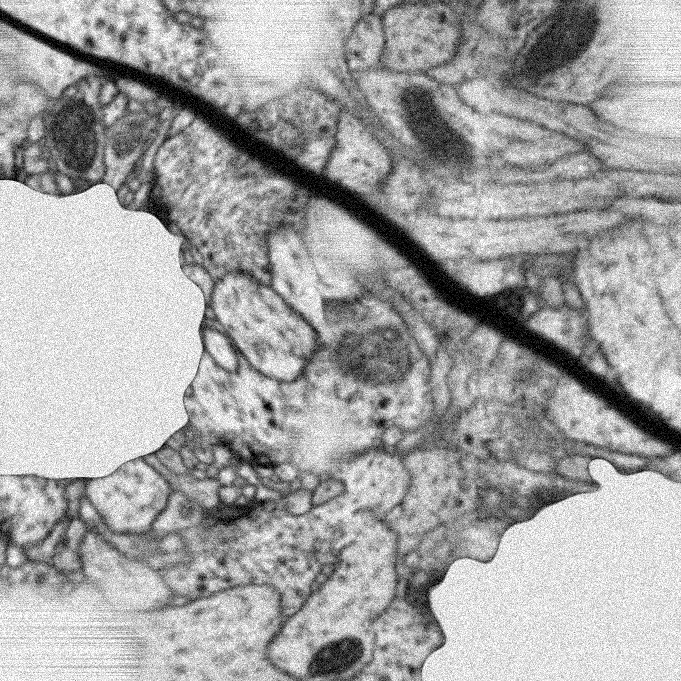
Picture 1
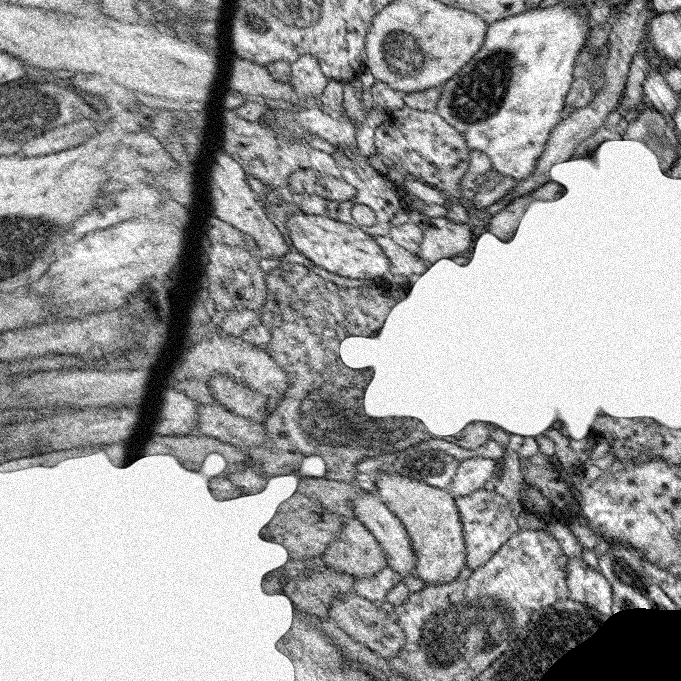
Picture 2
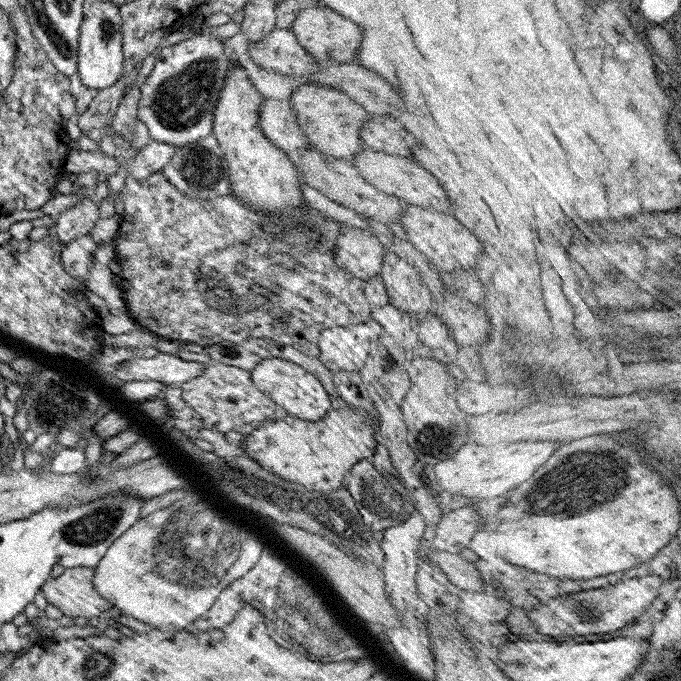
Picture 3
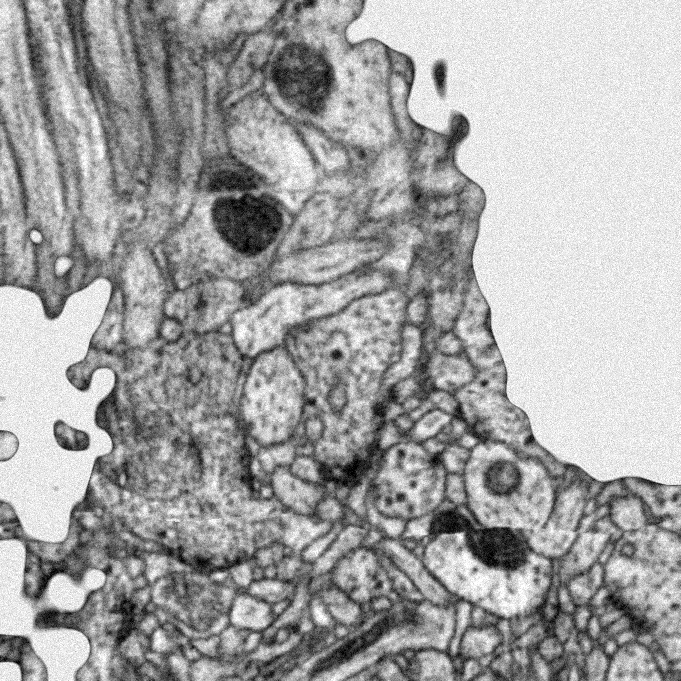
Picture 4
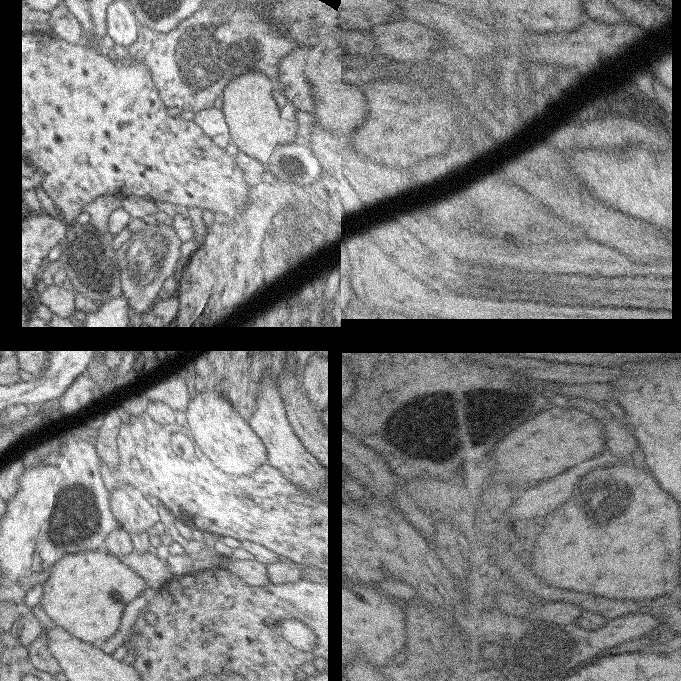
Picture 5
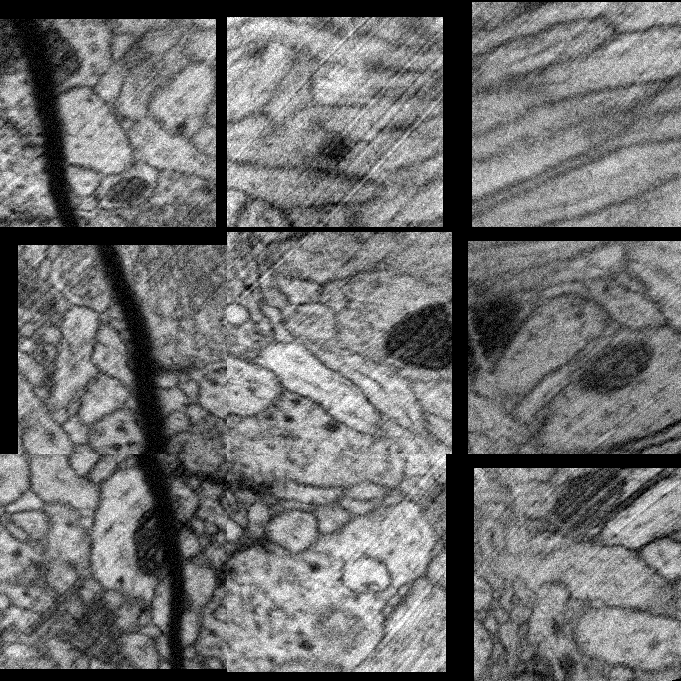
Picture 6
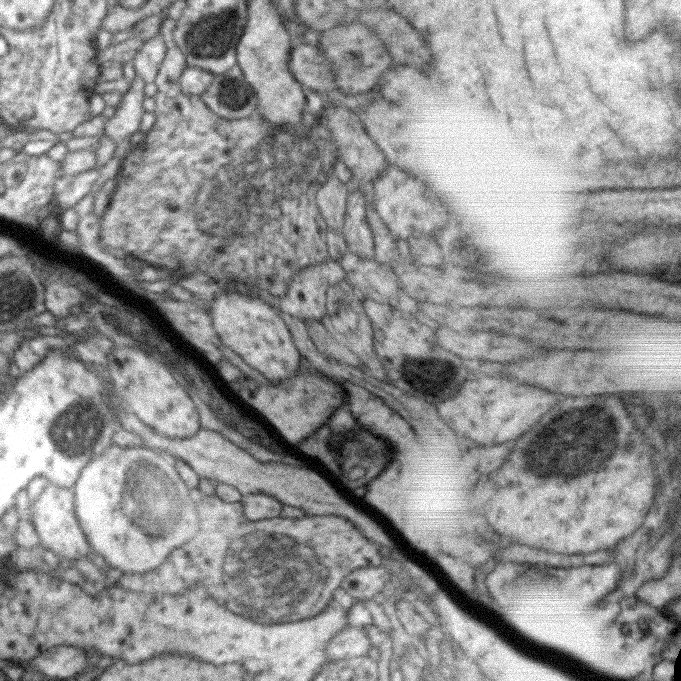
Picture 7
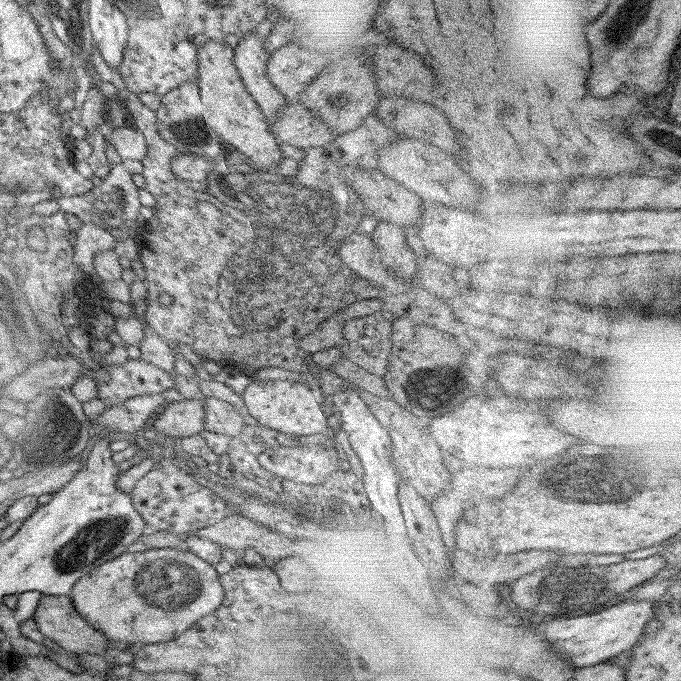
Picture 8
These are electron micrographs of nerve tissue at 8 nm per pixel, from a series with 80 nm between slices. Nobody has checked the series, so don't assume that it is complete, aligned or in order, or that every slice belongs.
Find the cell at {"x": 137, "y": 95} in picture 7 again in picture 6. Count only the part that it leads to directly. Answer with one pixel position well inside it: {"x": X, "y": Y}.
{"x": 86, "y": 271}

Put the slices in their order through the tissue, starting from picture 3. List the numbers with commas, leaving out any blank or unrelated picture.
3, 7, 8, 2, 4, 6, 5, 1

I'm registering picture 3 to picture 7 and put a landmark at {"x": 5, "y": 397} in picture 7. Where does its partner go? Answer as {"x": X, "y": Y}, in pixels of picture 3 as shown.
{"x": 33, "y": 508}

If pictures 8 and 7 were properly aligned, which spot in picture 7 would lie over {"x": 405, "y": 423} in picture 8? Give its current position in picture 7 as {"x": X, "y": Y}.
{"x": 421, "y": 410}

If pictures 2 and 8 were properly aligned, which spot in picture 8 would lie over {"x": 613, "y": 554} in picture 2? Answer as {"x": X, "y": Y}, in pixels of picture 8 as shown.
{"x": 74, "y": 37}

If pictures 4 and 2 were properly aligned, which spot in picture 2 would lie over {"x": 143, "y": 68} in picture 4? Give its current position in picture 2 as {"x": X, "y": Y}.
{"x": 5, "y": 412}

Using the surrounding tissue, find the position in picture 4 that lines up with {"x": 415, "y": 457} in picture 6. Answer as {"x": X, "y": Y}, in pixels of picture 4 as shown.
{"x": 391, "y": 267}

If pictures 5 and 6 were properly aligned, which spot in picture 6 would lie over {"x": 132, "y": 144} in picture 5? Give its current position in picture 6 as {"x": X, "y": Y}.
{"x": 7, "y": 178}

